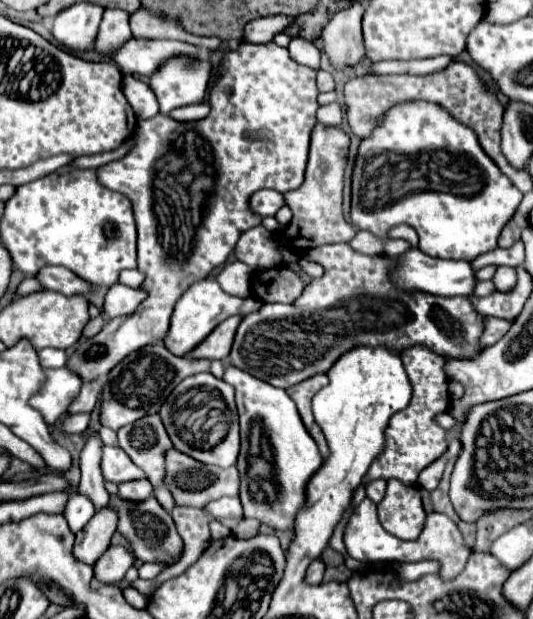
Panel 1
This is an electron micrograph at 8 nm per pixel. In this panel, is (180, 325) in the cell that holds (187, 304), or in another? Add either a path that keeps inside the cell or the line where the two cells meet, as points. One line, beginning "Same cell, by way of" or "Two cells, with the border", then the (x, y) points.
Same cell, by way of (182, 315)

